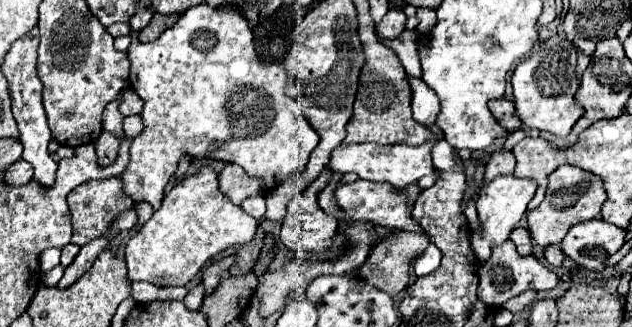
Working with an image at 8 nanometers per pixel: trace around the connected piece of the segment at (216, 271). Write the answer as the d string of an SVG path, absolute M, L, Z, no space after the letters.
M225 257L221 261L215 261L211 263L205 271L203 271L203 287L205 287L205 293L211 295L215 291L215 287L219 285L219 281L223 279L223 275L231 269L231 265L235 263L235 257Z

